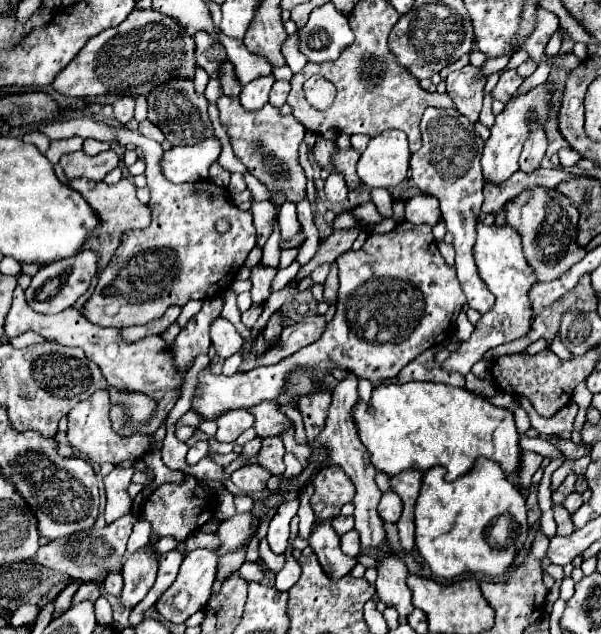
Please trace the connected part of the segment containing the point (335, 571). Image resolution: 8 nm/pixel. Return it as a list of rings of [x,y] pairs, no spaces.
[[[331,520],[315,522],[313,534],[309,538],[309,546],[317,554],[323,570],[331,580],[339,580],[339,576],[349,574],[349,570],[357,564],[357,558],[349,558],[339,548],[339,534],[333,530]]]

